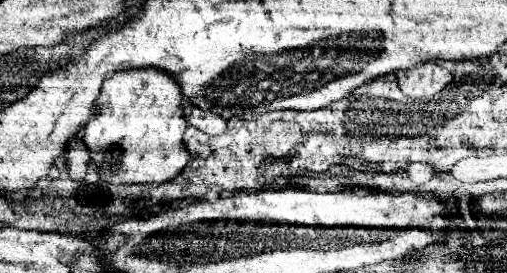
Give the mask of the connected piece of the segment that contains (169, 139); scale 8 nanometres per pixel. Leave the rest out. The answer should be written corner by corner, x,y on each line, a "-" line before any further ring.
157,69
119,71
111,79
105,79
97,101
99,115
81,133
91,153
91,163
103,181
113,185
159,185
171,181
187,167
189,153
183,145
187,123
183,119
181,97
177,81

